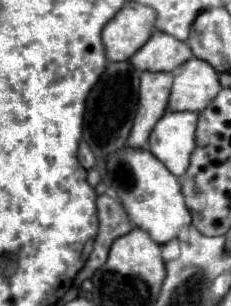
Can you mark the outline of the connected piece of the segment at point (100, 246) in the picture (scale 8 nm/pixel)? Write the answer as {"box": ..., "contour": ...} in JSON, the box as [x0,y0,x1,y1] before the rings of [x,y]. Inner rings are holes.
{"box":[74,194,132,286],"contour":[[[106,194],[98,196],[98,218],[100,218],[100,230],[98,236],[94,240],[94,250],[88,258],[88,262],[84,264],[84,268],[78,272],[74,284],[80,286],[84,280],[88,280],[108,258],[108,248],[112,244],[112,240],[116,240],[118,236],[124,236],[132,230],[132,224],[122,208],[122,204],[116,198],[110,198]]]}

